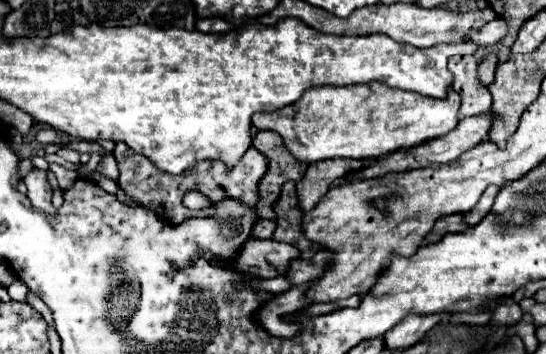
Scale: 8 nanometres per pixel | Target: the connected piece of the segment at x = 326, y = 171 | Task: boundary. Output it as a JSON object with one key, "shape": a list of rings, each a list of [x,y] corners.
{"shape":[[[324,160],[310,164],[304,178],[296,184],[300,210],[312,210],[312,206],[316,206],[328,188],[336,184],[336,178],[340,178],[340,174],[346,174],[348,170],[360,170],[360,166],[364,166],[360,160]]]}

